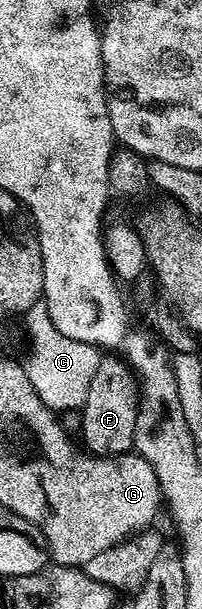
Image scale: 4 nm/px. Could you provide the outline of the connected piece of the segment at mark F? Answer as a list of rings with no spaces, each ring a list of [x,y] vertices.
[[[106,355],[95,364],[82,416],[83,446],[97,456],[115,456],[133,448],[134,423],[139,405],[139,386],[133,370],[117,356]]]

